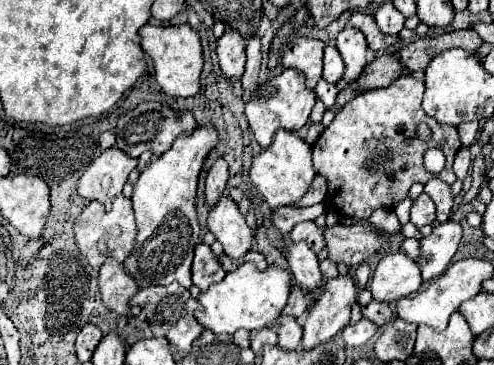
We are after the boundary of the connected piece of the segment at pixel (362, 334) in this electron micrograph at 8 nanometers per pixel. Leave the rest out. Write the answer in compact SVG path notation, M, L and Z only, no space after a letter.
M362 318L360 322L356 324L348 324L344 330L342 330L342 338L346 344L350 346L360 346L360 344L366 344L374 334L376 334L378 326L366 318Z

